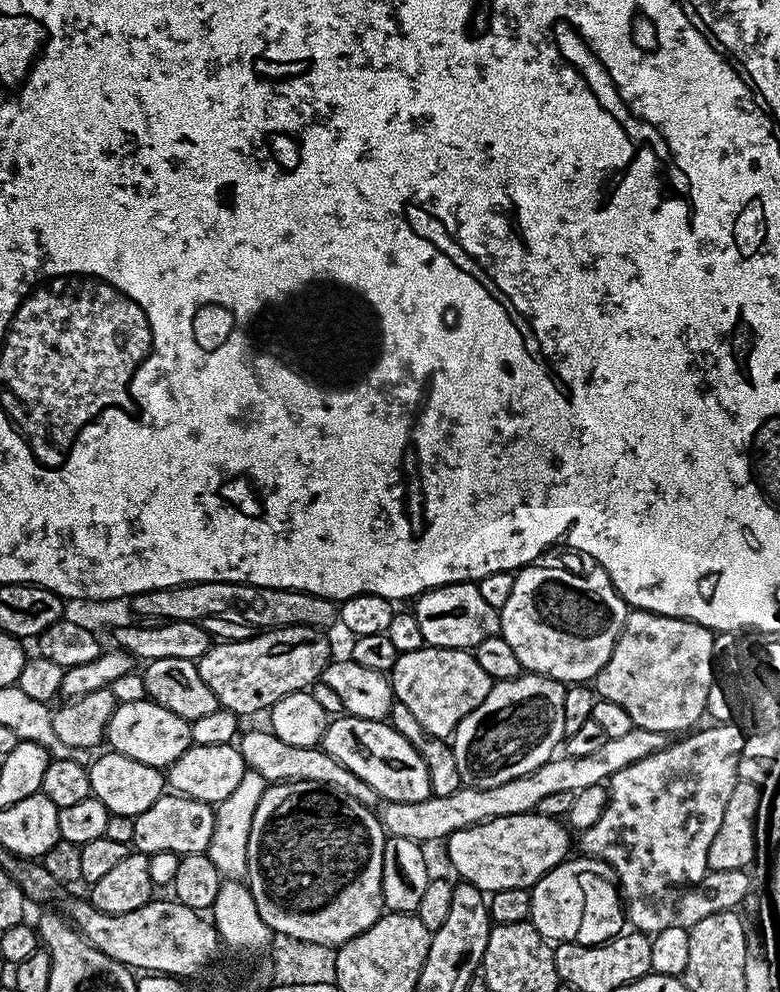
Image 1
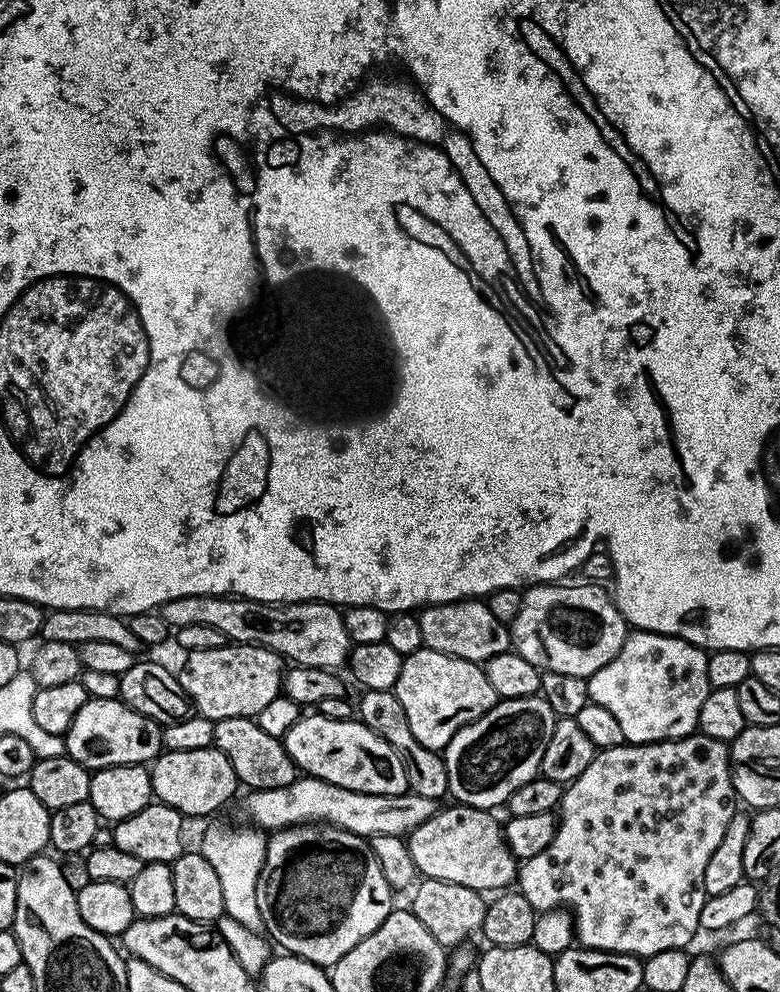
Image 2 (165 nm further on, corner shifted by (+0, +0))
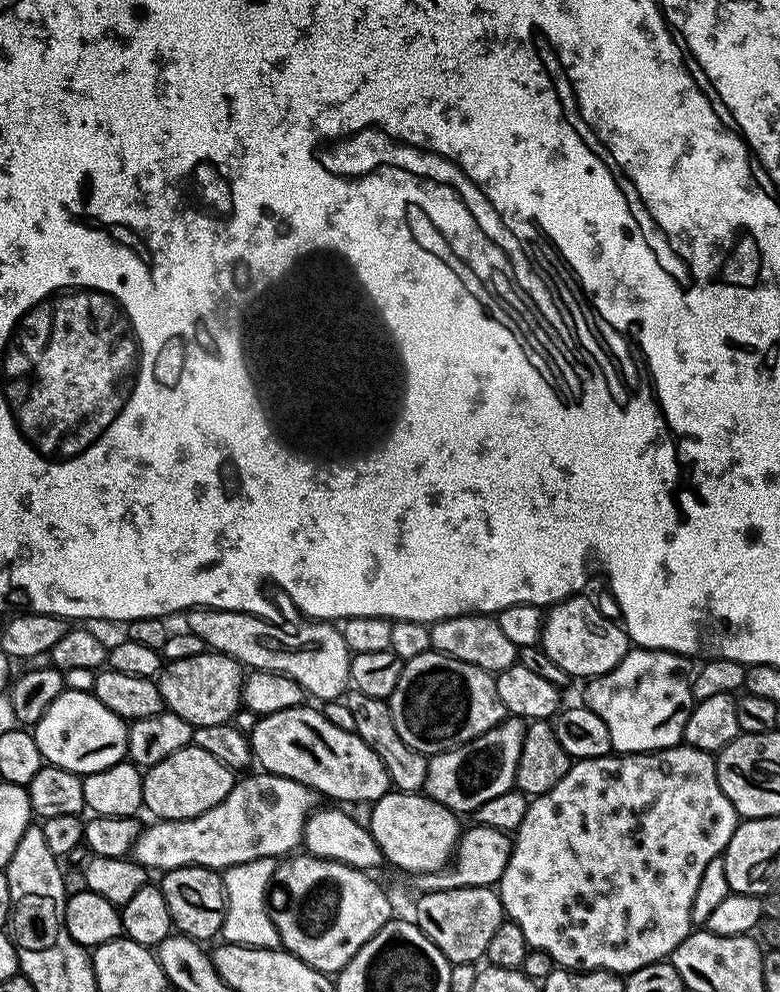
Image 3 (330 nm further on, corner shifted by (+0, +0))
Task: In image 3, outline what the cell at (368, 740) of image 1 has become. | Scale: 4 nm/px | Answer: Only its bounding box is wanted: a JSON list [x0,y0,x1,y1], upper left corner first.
[250,707,390,802]

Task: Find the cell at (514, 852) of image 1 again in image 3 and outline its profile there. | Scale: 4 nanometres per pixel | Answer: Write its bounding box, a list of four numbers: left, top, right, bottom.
[366,790,462,874]

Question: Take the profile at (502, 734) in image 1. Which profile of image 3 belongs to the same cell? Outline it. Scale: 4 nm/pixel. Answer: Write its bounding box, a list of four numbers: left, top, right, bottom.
[423,718,525,814]

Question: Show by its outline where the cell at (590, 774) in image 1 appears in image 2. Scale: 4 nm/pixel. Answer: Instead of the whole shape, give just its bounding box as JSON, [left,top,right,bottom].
[244,775,438,838]

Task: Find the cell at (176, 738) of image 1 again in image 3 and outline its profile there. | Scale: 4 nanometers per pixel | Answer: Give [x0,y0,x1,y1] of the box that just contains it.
[34,691,128,777]

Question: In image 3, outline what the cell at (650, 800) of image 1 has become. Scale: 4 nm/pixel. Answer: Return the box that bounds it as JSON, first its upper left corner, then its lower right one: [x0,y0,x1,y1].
[498,746,738,974]

